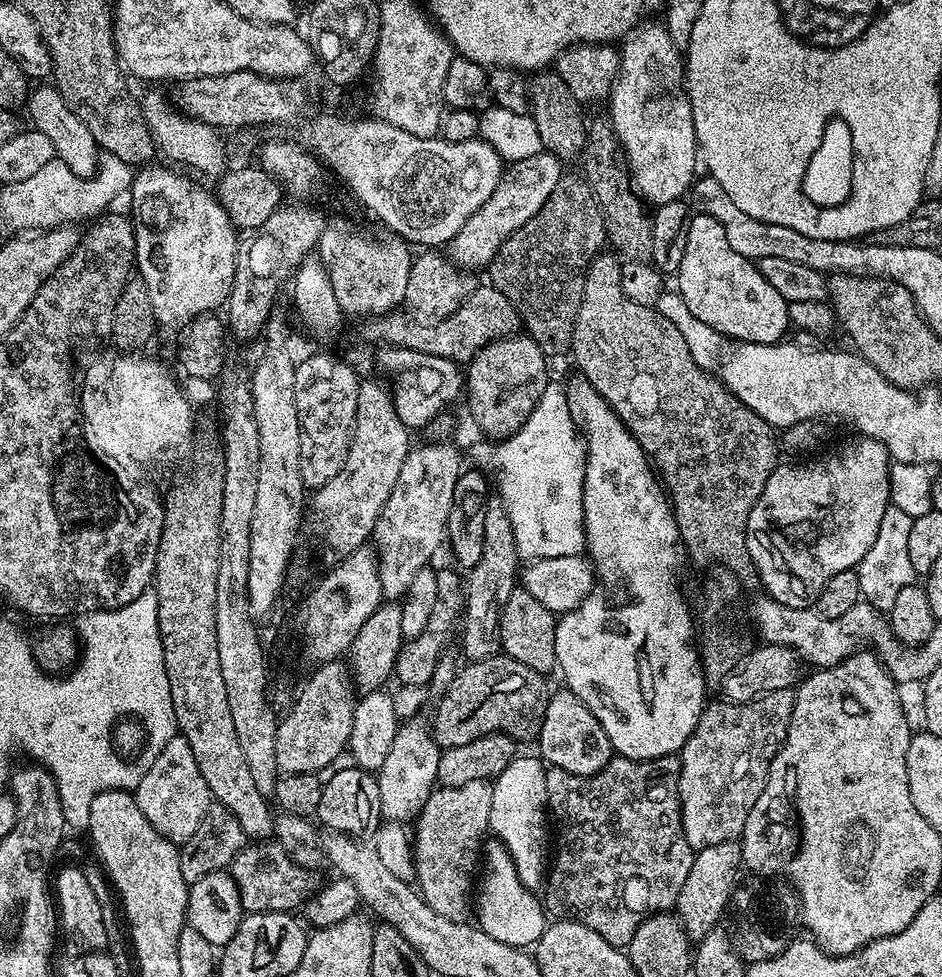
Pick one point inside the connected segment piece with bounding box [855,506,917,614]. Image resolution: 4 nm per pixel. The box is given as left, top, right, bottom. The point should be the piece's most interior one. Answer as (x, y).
(886, 570)

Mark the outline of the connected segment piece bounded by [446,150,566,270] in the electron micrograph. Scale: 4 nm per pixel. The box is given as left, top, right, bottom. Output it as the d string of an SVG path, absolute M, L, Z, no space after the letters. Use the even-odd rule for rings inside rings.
M543 150L530 158L511 161L503 169L500 184L494 194L490 194L490 198L486 198L486 202L482 202L482 206L474 210L470 218L466 218L466 226L462 226L462 230L458 230L458 234L454 234L446 245L452 263L464 270L487 269L502 242L510 238L510 234L514 234L518 226L522 226L527 220L534 218L538 210L542 210L542 202L546 202L546 198L554 194L554 186L558 186L565 175L564 168L562 161Z

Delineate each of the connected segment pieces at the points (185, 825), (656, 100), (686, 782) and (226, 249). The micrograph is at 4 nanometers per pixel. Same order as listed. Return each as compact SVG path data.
M176 735L162 746L162 754L147 765L142 774L142 782L134 790L138 810L146 814L150 826L162 834L171 844L177 846L186 843L198 830L206 810L212 803L212 792L206 786L206 778L202 778L202 770L198 770L198 762L194 762L194 750L190 750L190 742Z
M641 22L624 37L619 49L616 82L612 85L610 123L620 139L623 159L632 178L632 186L639 192L640 199L652 206L681 199L691 189L698 168L698 145L692 107L685 91L684 65L681 49L671 41L665 25Z
M783 688L767 692L765 696L757 696L745 704L734 704L723 698L717 700L717 704L709 703L700 713L690 738L680 747L678 753L682 830L686 834L686 842L690 842L693 850L718 846L718 842L727 840L739 841L740 837L745 835L750 810L754 802L758 802L766 786L770 766L776 763L776 755L788 733L790 714L794 714L796 693L792 688Z
M144 166L135 173L131 189L130 196L136 205L133 206L132 212L130 211L130 219L132 221L132 233L136 239L136 263L135 267L138 269L139 279L143 280L146 290L150 294L150 306L154 310L154 318L157 325L161 329L164 328L176 328L176 330L183 329L184 325L188 324L196 316L207 316L215 313L225 303L228 295L230 294L230 288L234 283L234 270L235 270L235 256L236 247L238 243L237 229L233 228L232 220L226 214L226 210L220 204L220 201L216 199L215 195L211 191L208 192L200 184L195 184L188 175L183 171L172 168L152 168L153 166Z

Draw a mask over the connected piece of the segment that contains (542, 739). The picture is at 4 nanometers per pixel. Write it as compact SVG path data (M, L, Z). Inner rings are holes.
M561 690L547 697L538 737L539 755L551 767L561 768L575 776L592 776L608 765L614 753L612 743L602 730L598 718L572 692Z

